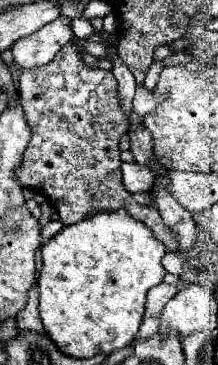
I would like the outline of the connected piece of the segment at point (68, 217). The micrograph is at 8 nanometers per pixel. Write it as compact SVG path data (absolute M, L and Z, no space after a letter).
M70 42L68 46L60 48L60 52L54 56L52 62L38 68L28 68L20 74L18 94L22 100L24 116L32 132L32 138L24 152L24 162L16 172L18 180L24 188L44 194L46 200L58 210L60 220L66 226L82 222L84 218L96 212L116 212L124 208L128 214L132 214L132 218L144 222L152 230L152 234L166 246L168 252L176 252L178 250L176 234L162 222L156 206L140 206L134 200L134 196L126 192L120 180L122 160L118 140L122 138L122 134L126 134L128 128L126 128L126 116L118 102L118 84L112 72L86 66L82 60L82 52L84 48L80 44Z

